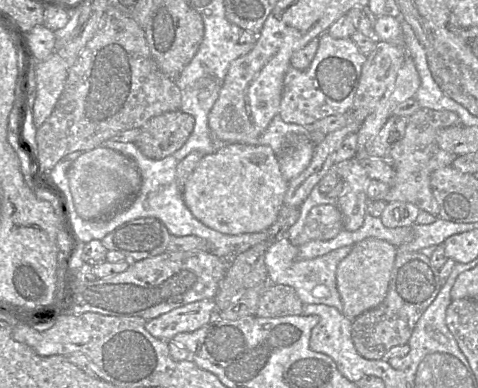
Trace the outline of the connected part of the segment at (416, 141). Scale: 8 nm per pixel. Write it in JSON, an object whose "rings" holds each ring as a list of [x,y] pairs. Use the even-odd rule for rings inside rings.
{"rings":[[[420,108],[411,115],[404,135],[392,145],[390,151],[389,161],[396,172],[395,182],[385,195],[381,195],[381,198],[376,200],[383,200],[387,203],[394,201],[409,202],[416,205],[420,210],[438,217],[440,207],[433,195],[430,177],[435,170],[452,166],[457,155],[439,147],[437,132],[456,125],[460,125],[458,115],[448,110],[437,111]]]}

